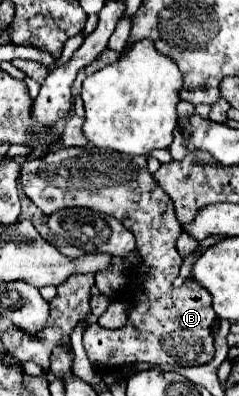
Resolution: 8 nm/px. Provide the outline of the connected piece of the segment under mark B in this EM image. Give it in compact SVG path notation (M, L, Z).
M64 147L58 151L50 151L40 159L24 161L20 171L20 181L26 197L44 213L50 215L64 207L88 207L102 211L106 215L116 217L130 233L136 237L136 251L142 259L136 269L128 273L128 325L122 329L104 329L94 323L90 325L83 335L83 345L86 355L92 363L92 367L100 373L112 371L116 367L132 365L132 363L170 363L180 367L194 367L194 365L206 365L214 359L214 335L212 327L216 321L216 313L212 309L212 297L194 281L188 277L182 287L174 287L172 281L180 275L182 257L176 251L176 239L182 233L180 223L174 217L174 207L170 197L166 197L166 191L152 179L152 175L146 171L146 157L138 155L124 155L124 153L112 153L106 149L96 147Z

